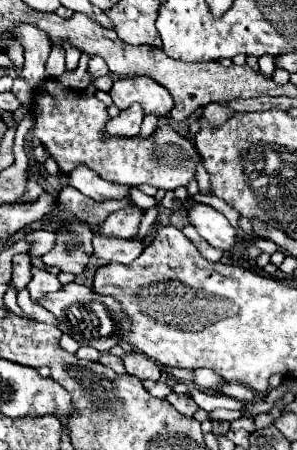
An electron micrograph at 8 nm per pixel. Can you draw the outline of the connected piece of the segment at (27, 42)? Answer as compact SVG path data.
M31 25L17 27L17 39L25 49L25 67L21 71L21 77L29 81L31 89L39 89L45 81L45 61L51 53L51 43L47 43L47 35Z

